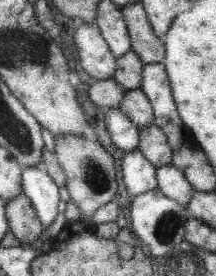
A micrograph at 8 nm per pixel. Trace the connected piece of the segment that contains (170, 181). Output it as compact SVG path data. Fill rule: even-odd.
M173 164L157 169L157 188L182 206L188 208L192 200L192 186L185 173Z

